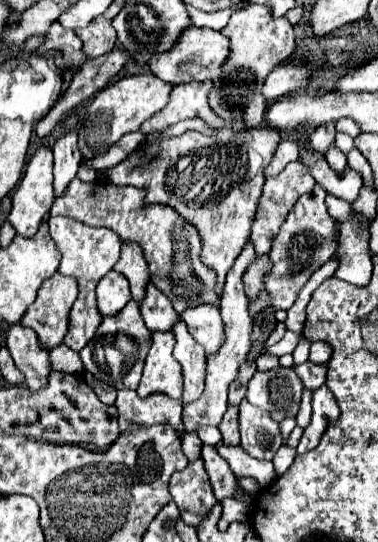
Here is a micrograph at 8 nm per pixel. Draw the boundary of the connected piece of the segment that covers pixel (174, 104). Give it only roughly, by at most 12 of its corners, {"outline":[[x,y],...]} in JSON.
{"outline":[[210,80],[174,86],[168,106],[146,120],[152,132],[202,118],[212,128],[244,130],[208,106]]}

